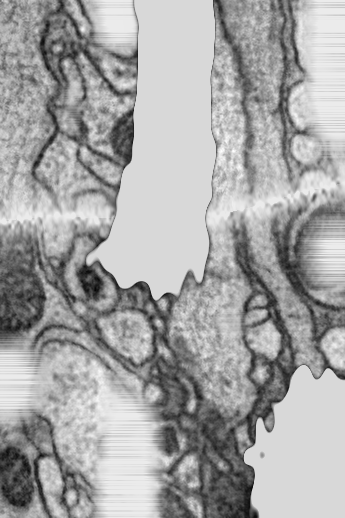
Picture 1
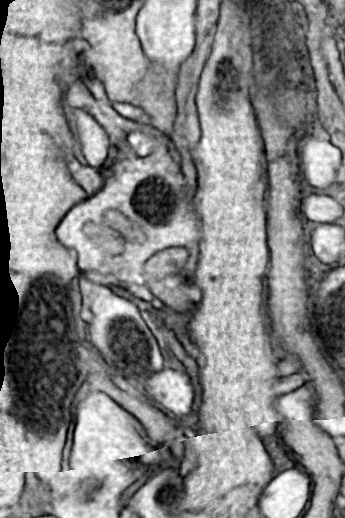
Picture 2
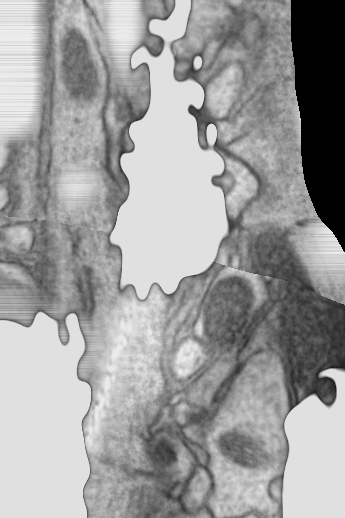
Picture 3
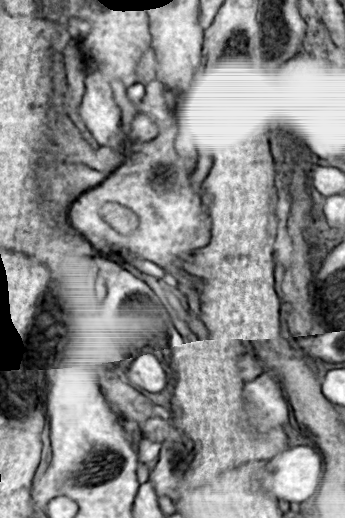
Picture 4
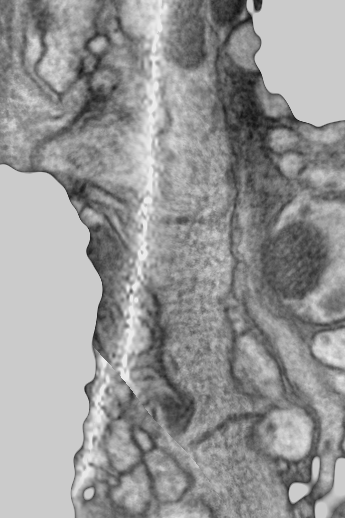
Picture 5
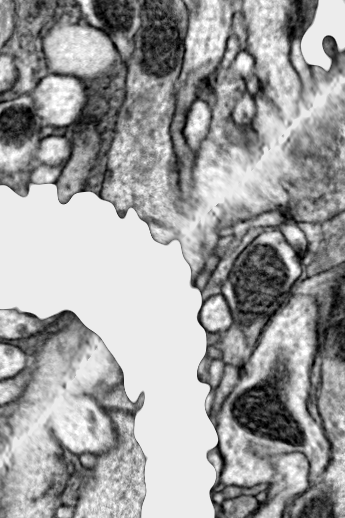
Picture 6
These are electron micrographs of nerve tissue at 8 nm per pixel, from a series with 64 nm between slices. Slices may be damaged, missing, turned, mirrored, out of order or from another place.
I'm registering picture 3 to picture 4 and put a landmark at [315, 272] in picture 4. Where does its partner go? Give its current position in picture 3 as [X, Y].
[48, 288]

